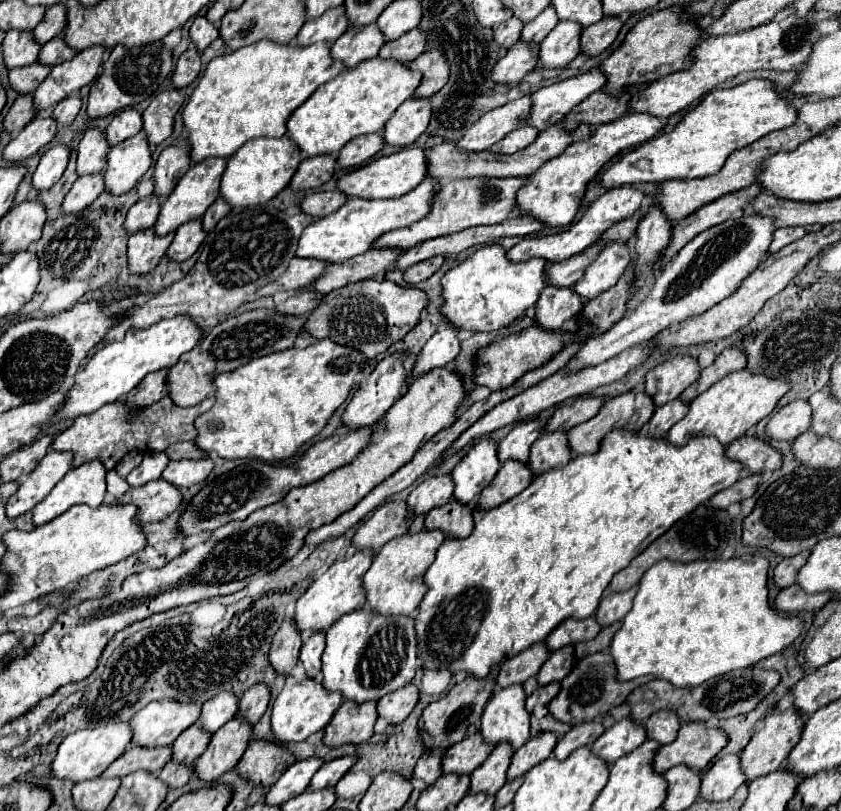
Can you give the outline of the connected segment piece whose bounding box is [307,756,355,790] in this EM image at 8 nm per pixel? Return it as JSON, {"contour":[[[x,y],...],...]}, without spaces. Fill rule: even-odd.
{"contour":[[[349,756],[349,758],[337,758],[337,760],[333,760],[333,762],[323,764],[323,766],[317,770],[315,778],[309,782],[307,790],[333,788],[333,786],[339,782],[339,778],[353,766],[353,762],[355,762],[355,758]]]}

